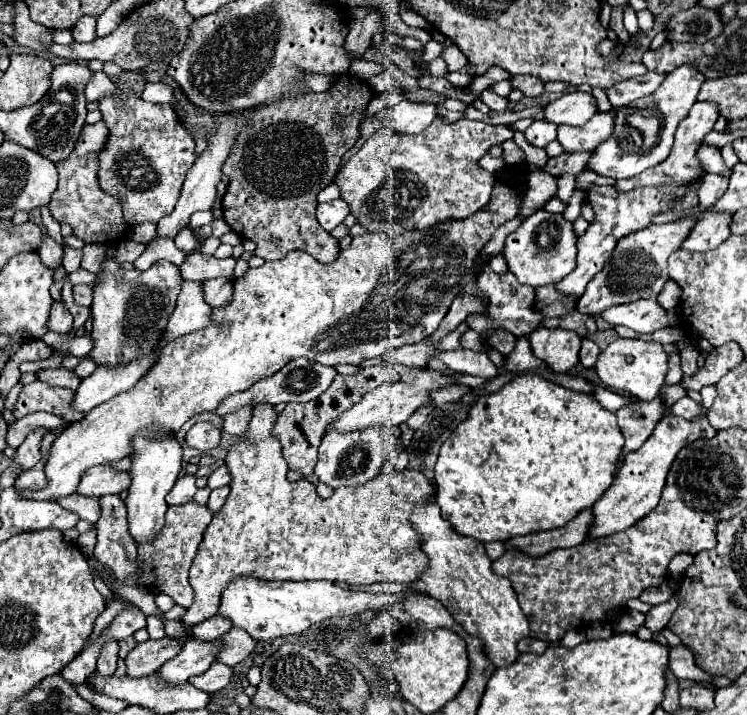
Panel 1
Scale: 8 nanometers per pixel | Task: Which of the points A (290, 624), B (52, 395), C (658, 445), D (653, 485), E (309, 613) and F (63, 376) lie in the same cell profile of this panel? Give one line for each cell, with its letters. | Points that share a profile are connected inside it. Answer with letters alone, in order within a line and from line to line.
A E
B
C D
F

